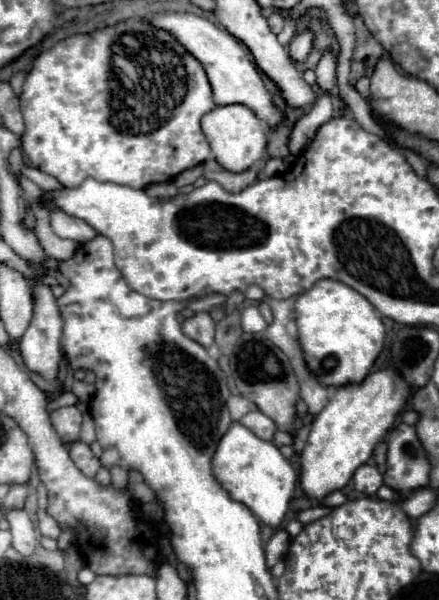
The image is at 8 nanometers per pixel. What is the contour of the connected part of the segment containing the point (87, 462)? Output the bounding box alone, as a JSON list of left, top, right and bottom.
[70,441,100,477]

